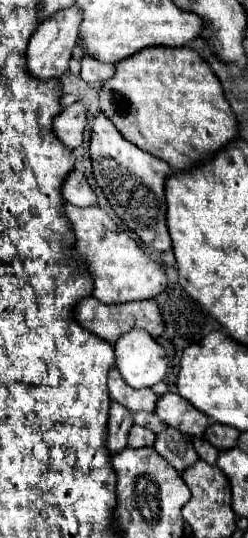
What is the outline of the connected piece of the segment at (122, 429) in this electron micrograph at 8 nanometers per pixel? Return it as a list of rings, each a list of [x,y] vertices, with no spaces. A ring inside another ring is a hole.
[[[112,402],[108,418],[108,438],[106,438],[108,440],[106,450],[110,454],[116,454],[126,448],[126,436],[130,428],[132,428],[132,414],[124,410],[124,406],[116,406],[116,402]]]

